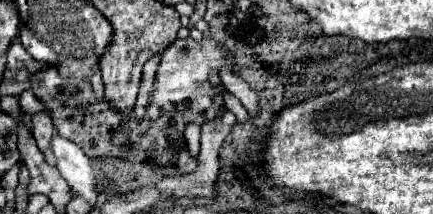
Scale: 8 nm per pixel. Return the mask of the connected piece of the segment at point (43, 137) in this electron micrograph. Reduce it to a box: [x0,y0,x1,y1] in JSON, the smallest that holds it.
[32,112,56,166]

